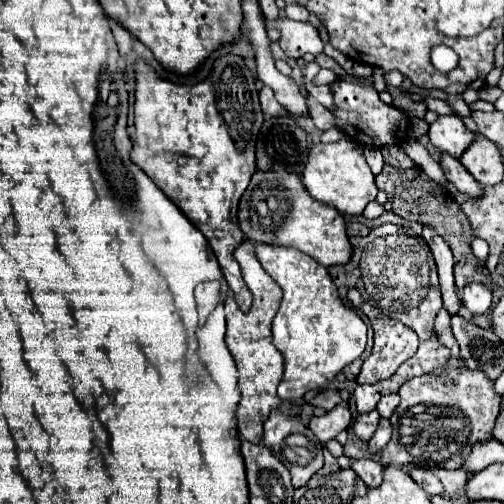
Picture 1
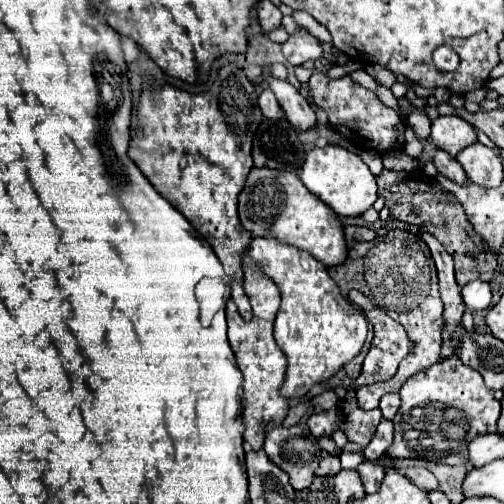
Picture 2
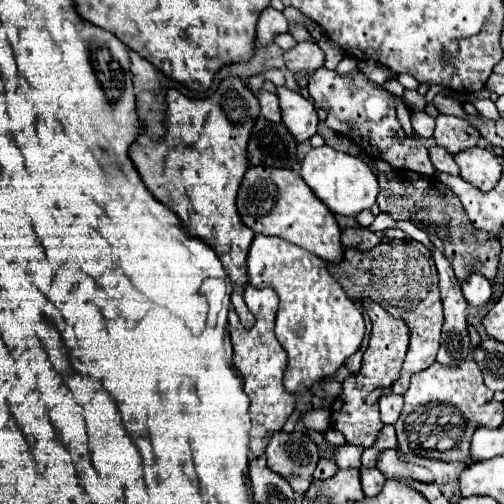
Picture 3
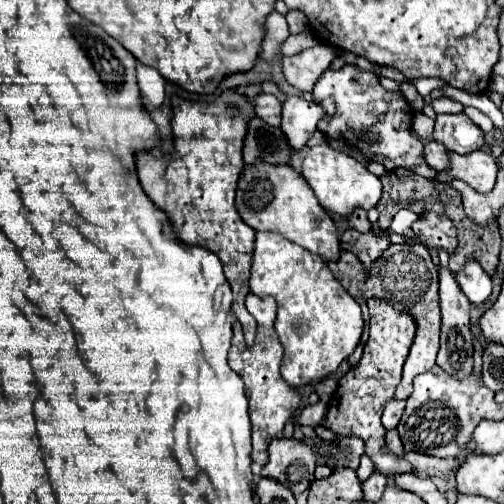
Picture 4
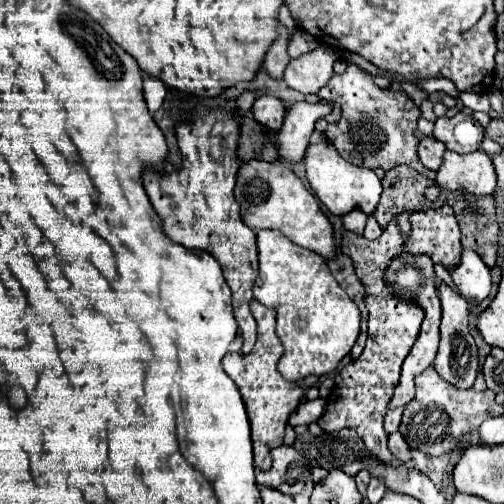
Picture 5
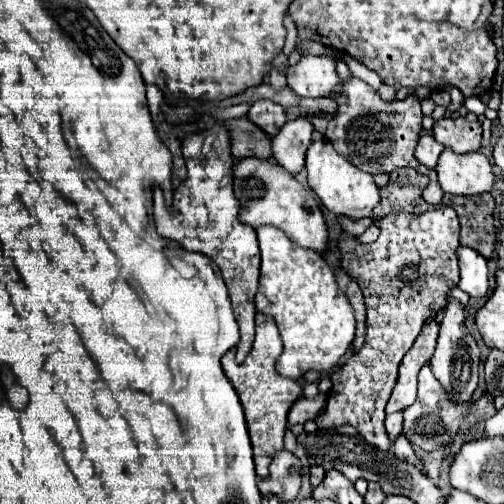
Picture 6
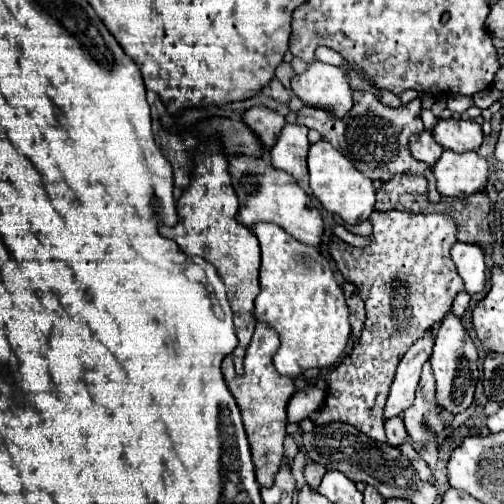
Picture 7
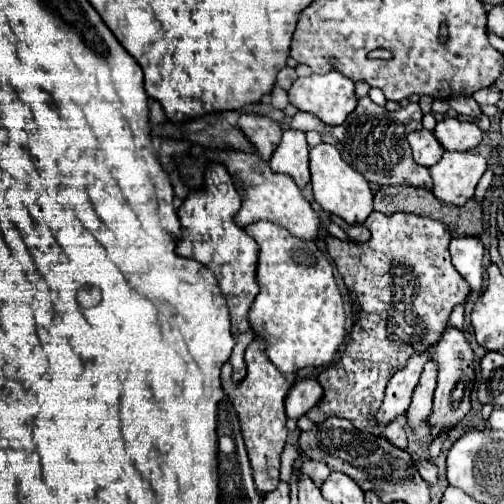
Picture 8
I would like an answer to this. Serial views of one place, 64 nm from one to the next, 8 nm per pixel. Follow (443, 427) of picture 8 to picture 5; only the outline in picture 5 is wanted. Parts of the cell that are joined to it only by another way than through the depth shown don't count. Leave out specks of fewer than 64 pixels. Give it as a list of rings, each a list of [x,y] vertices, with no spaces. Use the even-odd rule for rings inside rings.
[[[440,284],[440,302],[442,302],[442,322],[440,322],[440,348],[432,368],[456,388],[472,388],[478,374],[478,346],[468,330],[468,302],[464,296],[456,294],[450,286]]]

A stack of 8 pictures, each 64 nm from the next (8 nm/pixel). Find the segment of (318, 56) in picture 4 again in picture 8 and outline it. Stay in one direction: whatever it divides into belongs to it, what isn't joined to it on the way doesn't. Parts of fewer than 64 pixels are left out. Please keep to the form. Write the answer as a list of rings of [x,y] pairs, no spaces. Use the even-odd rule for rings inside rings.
[[[328,72],[328,74],[312,74],[308,78],[298,78],[292,88],[288,90],[288,100],[292,106],[296,106],[300,112],[316,114],[324,124],[338,126],[346,120],[346,116],[356,108],[356,94],[354,94],[354,82],[340,72]]]

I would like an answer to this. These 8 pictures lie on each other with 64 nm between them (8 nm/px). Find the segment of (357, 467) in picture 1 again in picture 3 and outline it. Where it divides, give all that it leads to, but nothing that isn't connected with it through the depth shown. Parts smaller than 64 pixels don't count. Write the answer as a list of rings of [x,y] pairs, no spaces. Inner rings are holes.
[[[370,468],[370,470],[360,470],[362,472],[362,490],[368,498],[372,496],[378,496],[384,482],[386,482],[386,476],[378,470],[378,468]]]

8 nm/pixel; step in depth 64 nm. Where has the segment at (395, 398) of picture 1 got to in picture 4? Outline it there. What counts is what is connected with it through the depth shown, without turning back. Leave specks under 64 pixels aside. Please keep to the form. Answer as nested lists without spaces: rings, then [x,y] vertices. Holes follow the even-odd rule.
[[[390,400],[384,408],[384,414],[382,414],[382,424],[386,430],[392,430],[398,426],[400,418],[402,418],[402,412],[404,412],[404,406],[406,402],[404,400]]]

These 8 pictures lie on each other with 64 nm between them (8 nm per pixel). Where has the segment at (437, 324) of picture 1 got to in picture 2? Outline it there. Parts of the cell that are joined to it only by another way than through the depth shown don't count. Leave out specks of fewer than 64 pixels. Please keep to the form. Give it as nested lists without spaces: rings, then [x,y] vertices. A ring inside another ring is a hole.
[[[460,358],[436,362],[432,368],[412,376],[400,390],[402,406],[394,418],[394,444],[388,448],[390,458],[422,458],[444,464],[464,464],[468,444],[478,434],[496,432],[500,402],[486,388],[480,372],[462,364]]]

